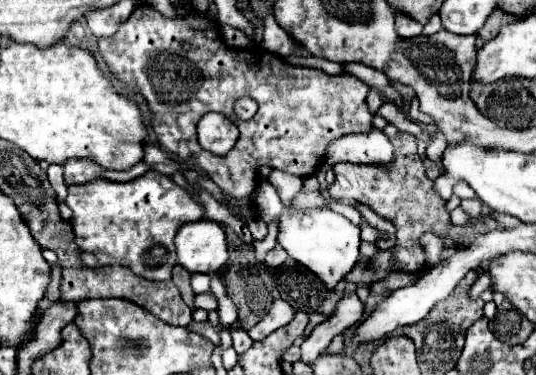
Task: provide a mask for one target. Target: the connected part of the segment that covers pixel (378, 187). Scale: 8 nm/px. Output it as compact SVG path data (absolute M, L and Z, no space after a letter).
M400 132L392 138L396 148L396 164L392 164L392 172L384 172L384 168L360 168L358 164L336 164L336 180L330 186L332 198L350 198L360 204L370 206L378 216L390 220L398 230L398 242L390 250L376 250L370 260L360 260L356 266L344 276L344 282L352 284L372 284L388 276L390 270L406 270L410 274L420 274L426 264L426 252L420 246L420 236L432 232L436 236L446 236L452 228L450 212L446 210L446 202L436 194L434 182L426 176L424 162L416 154L416 138Z

